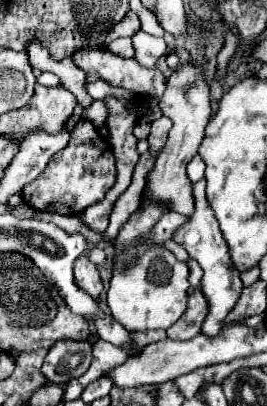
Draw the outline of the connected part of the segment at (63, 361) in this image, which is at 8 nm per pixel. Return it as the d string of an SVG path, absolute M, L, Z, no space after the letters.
M63 339L57 341L45 357L43 373L49 383L65 385L73 377L81 377L93 359L93 341Z

